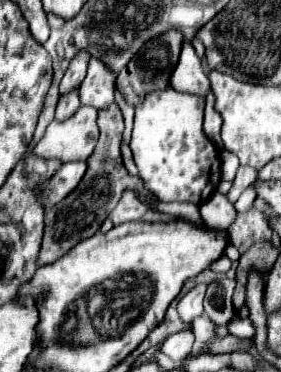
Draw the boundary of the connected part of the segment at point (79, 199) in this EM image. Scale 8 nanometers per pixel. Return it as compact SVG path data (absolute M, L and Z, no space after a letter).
M112 103L106 111L98 113L98 127L100 127L100 141L98 141L96 149L94 149L92 157L88 159L88 171L86 171L84 179L74 189L74 193L70 193L58 205L52 205L50 209L46 209L46 217L44 217L46 229L44 229L40 253L38 253L38 259L36 259L38 267L58 261L74 245L78 245L80 241L92 237L100 229L100 225L108 217L108 213L116 207L116 203L120 201L124 189L136 187L138 191L148 193L148 191L144 191L140 177L130 177L126 173L124 165L122 165L120 141L122 141L124 121L122 121L122 113L120 113L116 103Z

